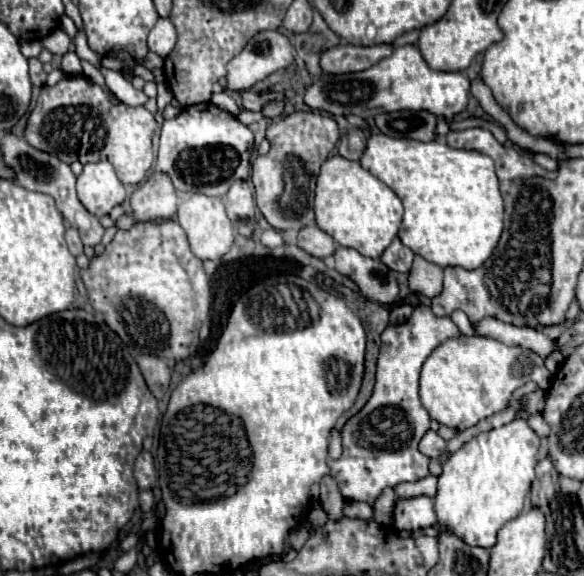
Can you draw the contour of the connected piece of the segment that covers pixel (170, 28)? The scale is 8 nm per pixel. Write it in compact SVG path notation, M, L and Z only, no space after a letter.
M158 19L158 23L152 27L148 35L148 49L158 53L160 57L166 57L172 53L176 45L176 27L170 19Z

